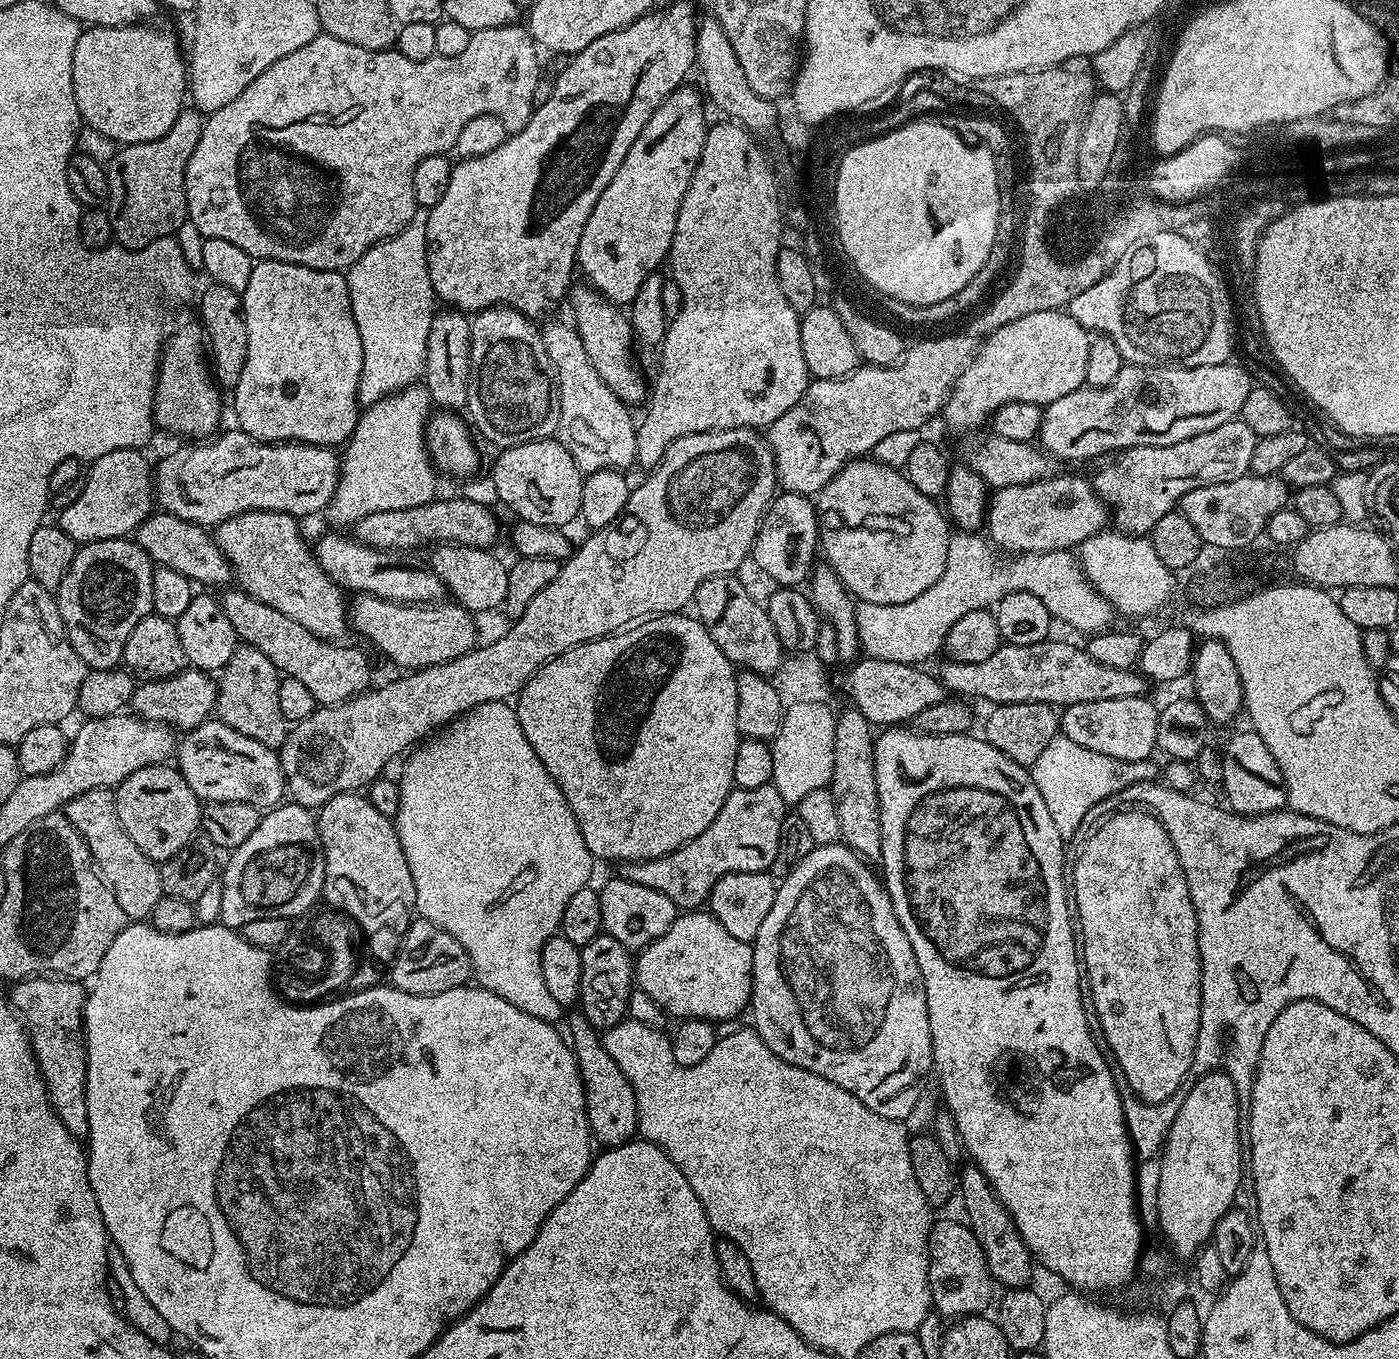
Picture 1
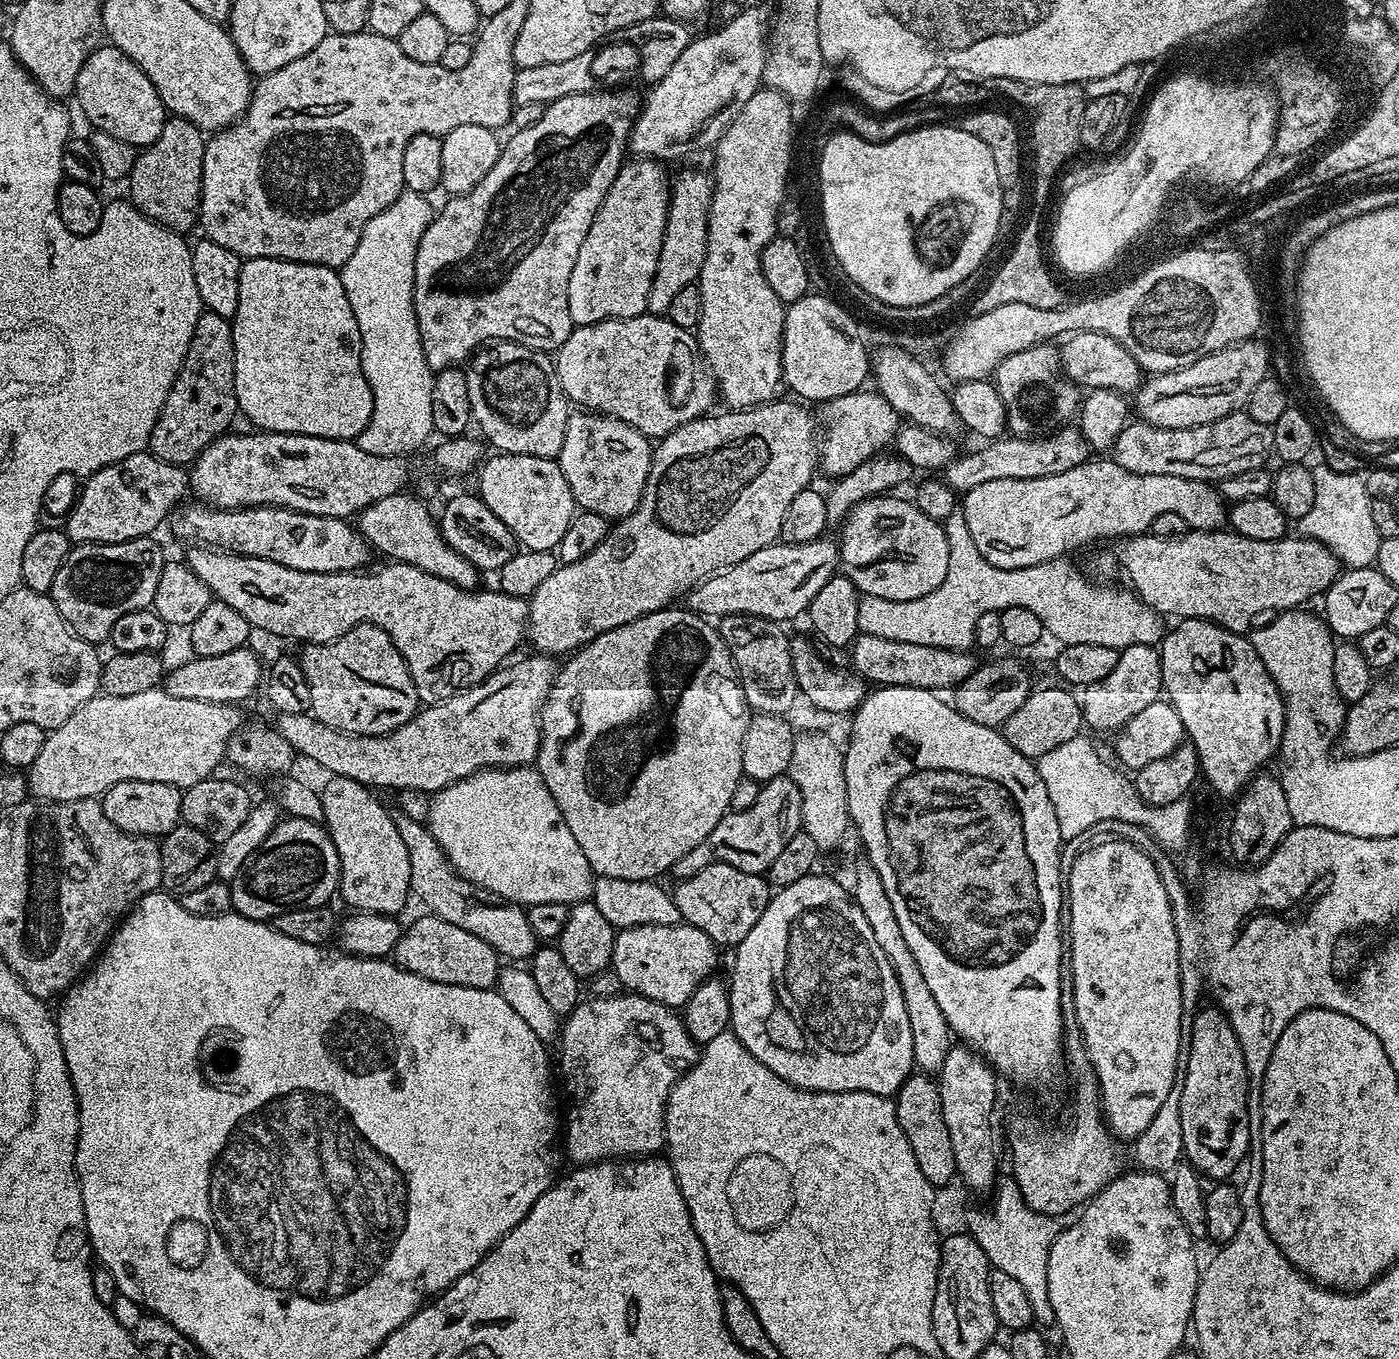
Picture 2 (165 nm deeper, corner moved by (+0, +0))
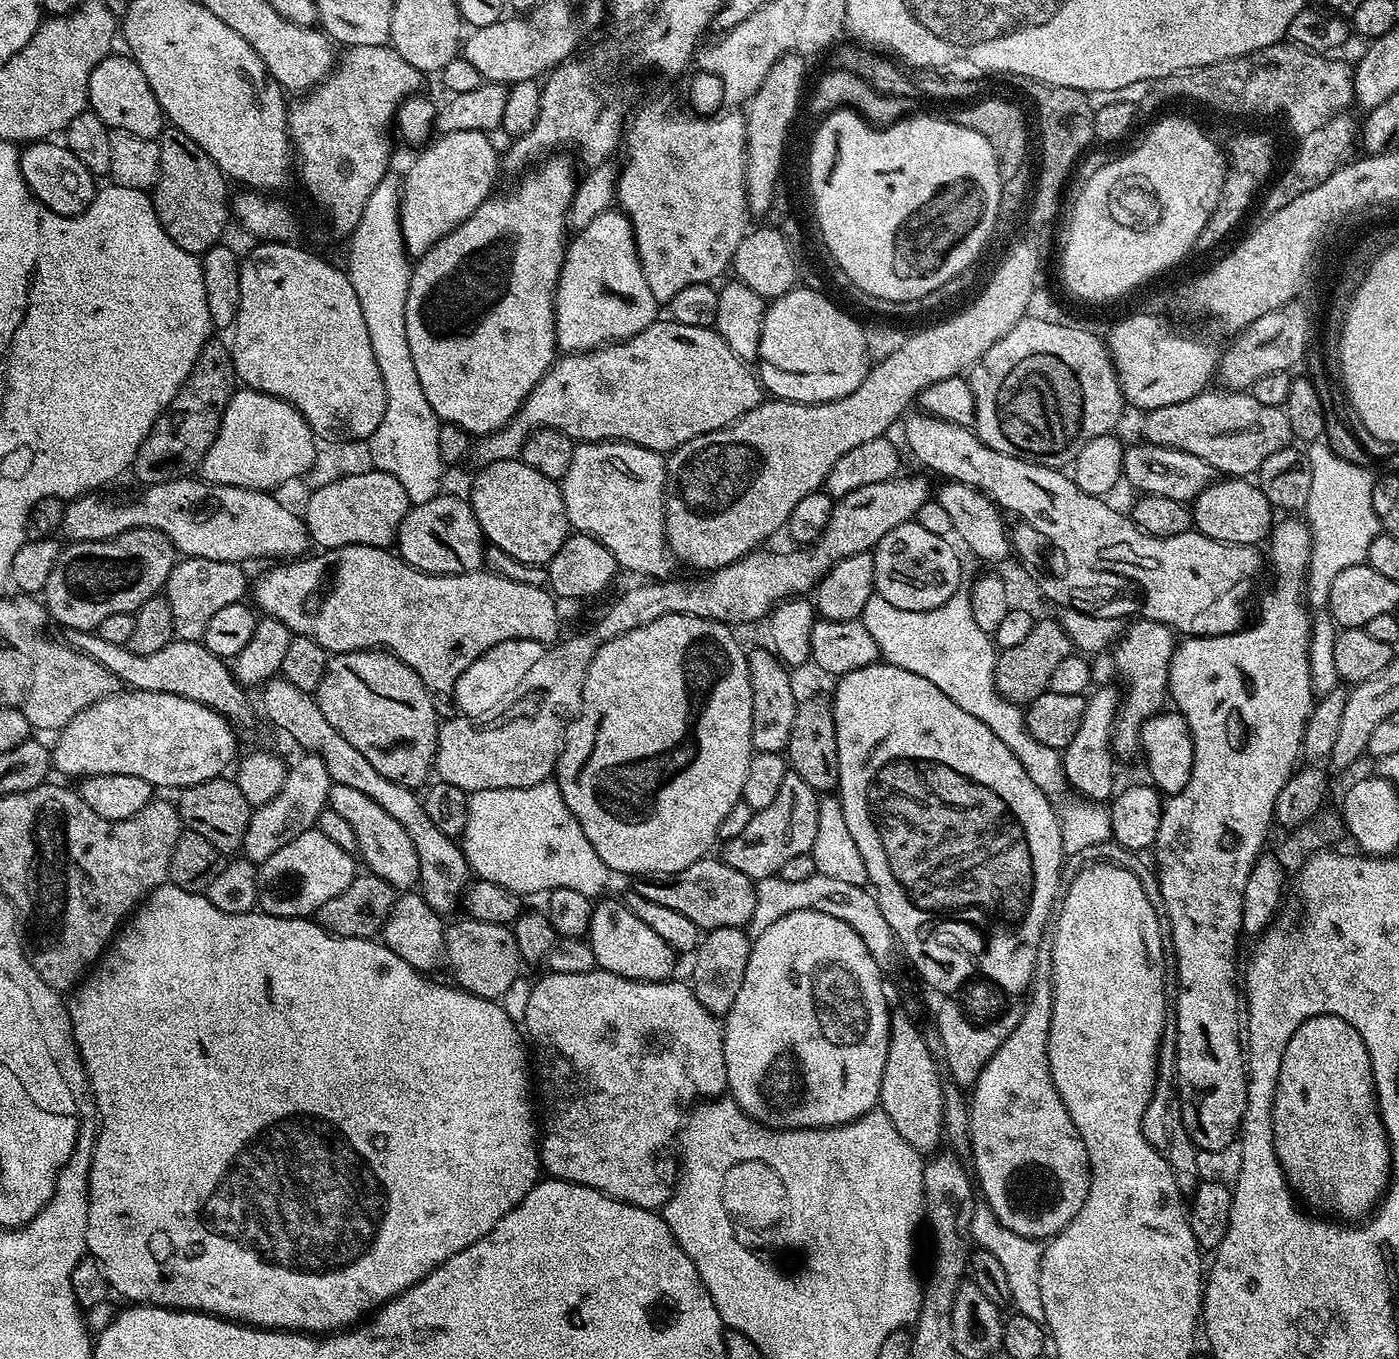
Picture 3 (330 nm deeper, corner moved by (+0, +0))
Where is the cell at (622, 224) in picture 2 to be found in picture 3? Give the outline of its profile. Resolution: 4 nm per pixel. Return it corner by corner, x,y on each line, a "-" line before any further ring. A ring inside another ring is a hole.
619,210
600,212
590,226
579,229
566,244
564,265
556,287
557,349
564,354
591,352
593,348
603,348
605,344
629,340
634,334
646,330
646,326
656,323
656,311
658,305
654,294
650,294
650,286
638,258
631,222

